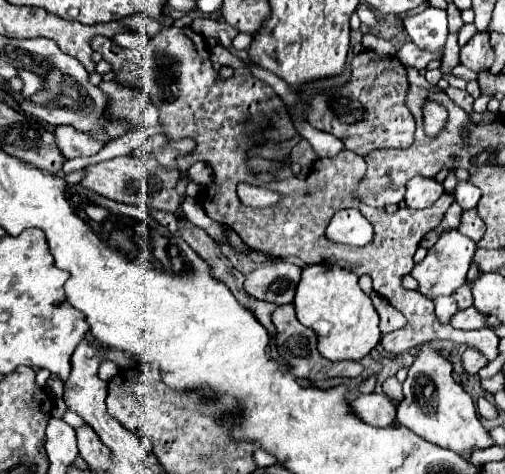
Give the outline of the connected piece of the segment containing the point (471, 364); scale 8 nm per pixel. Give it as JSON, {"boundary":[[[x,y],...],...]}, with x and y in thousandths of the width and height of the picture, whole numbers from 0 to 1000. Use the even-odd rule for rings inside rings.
{"boundary":[[[927,736],[927,741],[915,749],[915,766],[919,766],[919,783],[923,783],[927,791],[939,791],[939,787],[947,787],[947,783],[966,766],[966,757],[962,757],[950,741]]]}

